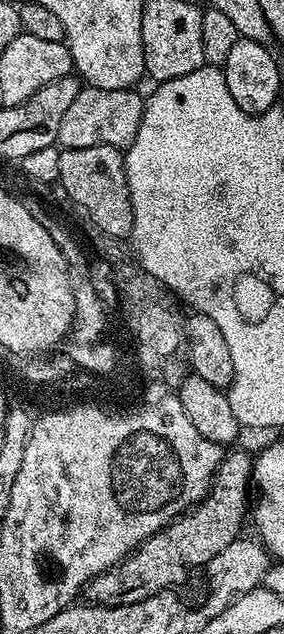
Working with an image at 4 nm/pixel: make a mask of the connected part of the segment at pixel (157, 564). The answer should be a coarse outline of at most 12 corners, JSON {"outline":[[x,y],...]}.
{"outline":[[223,454],[205,499],[90,580],[85,602],[132,605],[243,534],[252,455]]}

